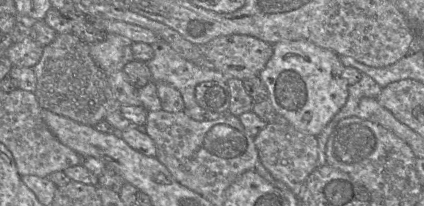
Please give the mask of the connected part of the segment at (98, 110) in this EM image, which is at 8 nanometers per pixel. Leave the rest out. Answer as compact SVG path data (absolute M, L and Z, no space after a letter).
M73 33L57 34L55 39L43 48L40 61L33 67L37 85L35 95L42 109L65 116L84 125L95 126L105 120L110 111L119 108L107 80L105 72L95 63L89 52L89 45L81 41Z

